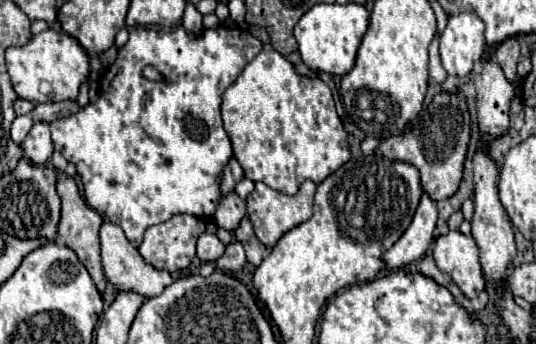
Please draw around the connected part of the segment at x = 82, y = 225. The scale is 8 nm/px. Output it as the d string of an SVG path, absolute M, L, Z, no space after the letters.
M73 178L57 180L57 194L61 198L61 222L59 222L57 242L65 244L67 248L71 248L77 254L77 258L81 260L81 264L87 268L93 282L97 284L99 292L103 292L107 286L103 270L101 270L101 256L99 256L99 228L103 224L103 218L91 206L87 206L87 202L79 194L79 188Z

